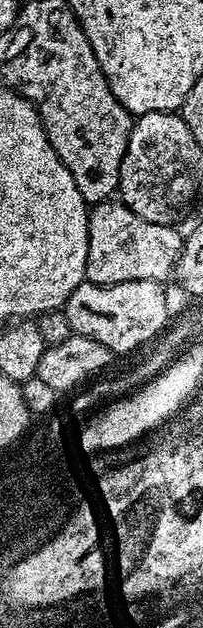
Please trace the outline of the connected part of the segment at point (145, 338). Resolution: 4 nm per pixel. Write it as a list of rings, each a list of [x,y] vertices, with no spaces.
[[[137,280],[136,282],[122,282],[116,286],[96,286],[93,282],[84,281],[75,289],[73,296],[69,296],[65,313],[74,333],[85,336],[89,340],[97,340],[97,344],[105,344],[112,355],[127,356],[139,346],[154,342],[169,325],[167,318],[167,294],[162,290],[158,281]]]

